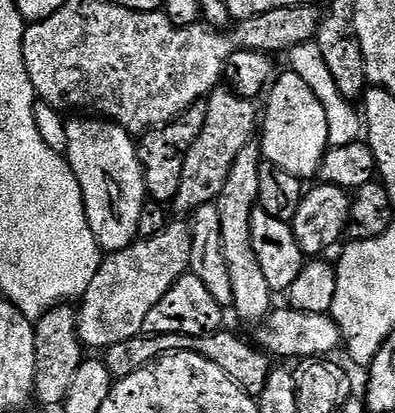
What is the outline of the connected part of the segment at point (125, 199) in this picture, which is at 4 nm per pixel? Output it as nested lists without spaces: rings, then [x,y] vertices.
[[[107,119],[96,121],[67,122],[68,148],[66,160],[80,183],[84,193],[84,205],[88,208],[88,224],[96,231],[96,236],[105,250],[119,251],[127,249],[141,236],[140,225],[146,204],[146,186],[144,167],[140,164],[137,142],[131,133],[122,126]]]

